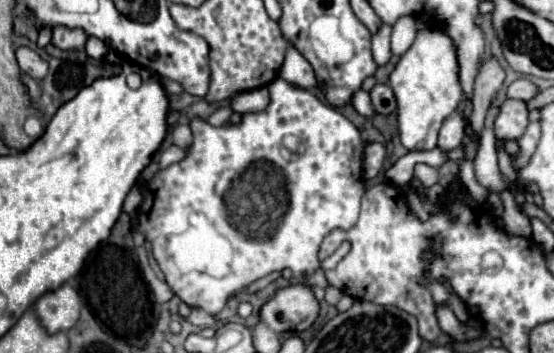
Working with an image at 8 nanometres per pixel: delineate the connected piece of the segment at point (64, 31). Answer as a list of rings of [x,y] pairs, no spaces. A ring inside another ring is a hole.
[[[54,27],[52,29],[52,45],[56,45],[62,51],[84,51],[86,35],[80,29]]]

